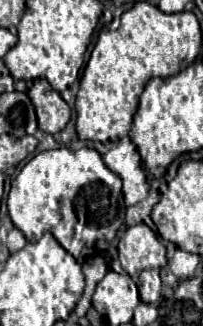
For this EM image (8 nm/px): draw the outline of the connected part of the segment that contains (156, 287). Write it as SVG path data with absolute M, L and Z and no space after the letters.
M143 270L138 276L140 300L145 303L156 303L161 299L162 281L159 270Z

